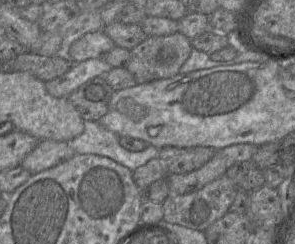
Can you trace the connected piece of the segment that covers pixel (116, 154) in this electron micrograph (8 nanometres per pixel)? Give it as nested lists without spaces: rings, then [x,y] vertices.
[[[85,121],[83,133],[68,143],[76,154],[107,157],[131,171],[159,156],[159,149],[152,145],[139,152],[126,150],[120,145],[118,135],[93,121]]]

